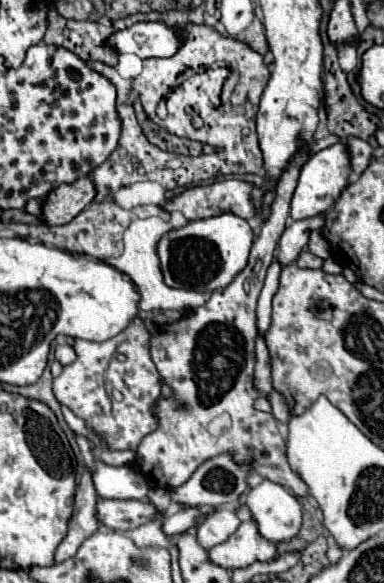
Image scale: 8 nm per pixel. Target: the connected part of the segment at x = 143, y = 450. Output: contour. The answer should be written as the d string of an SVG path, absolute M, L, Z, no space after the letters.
M302 149L288 165L282 181L278 181L278 195L270 207L270 215L250 249L248 265L234 277L234 281L228 287L214 291L212 297L192 315L170 325L160 325L152 331L152 361L160 377L166 377L166 383L174 389L174 397L178 397L178 401L186 401L190 409L186 409L186 413L174 413L170 399L158 399L154 403L158 429L146 435L136 449L136 467L144 473L150 487L176 489L186 483L206 459L230 453L234 463L250 463L250 473L258 473L264 479L280 483L294 495L308 495L306 483L286 461L286 441L276 427L276 419L272 413L254 409L254 401L260 397L260 391L254 387L254 341L258 335L256 301L266 269L274 259L278 237L286 227L284 223L290 213L290 199L296 189L300 165L306 159L308 151Z

